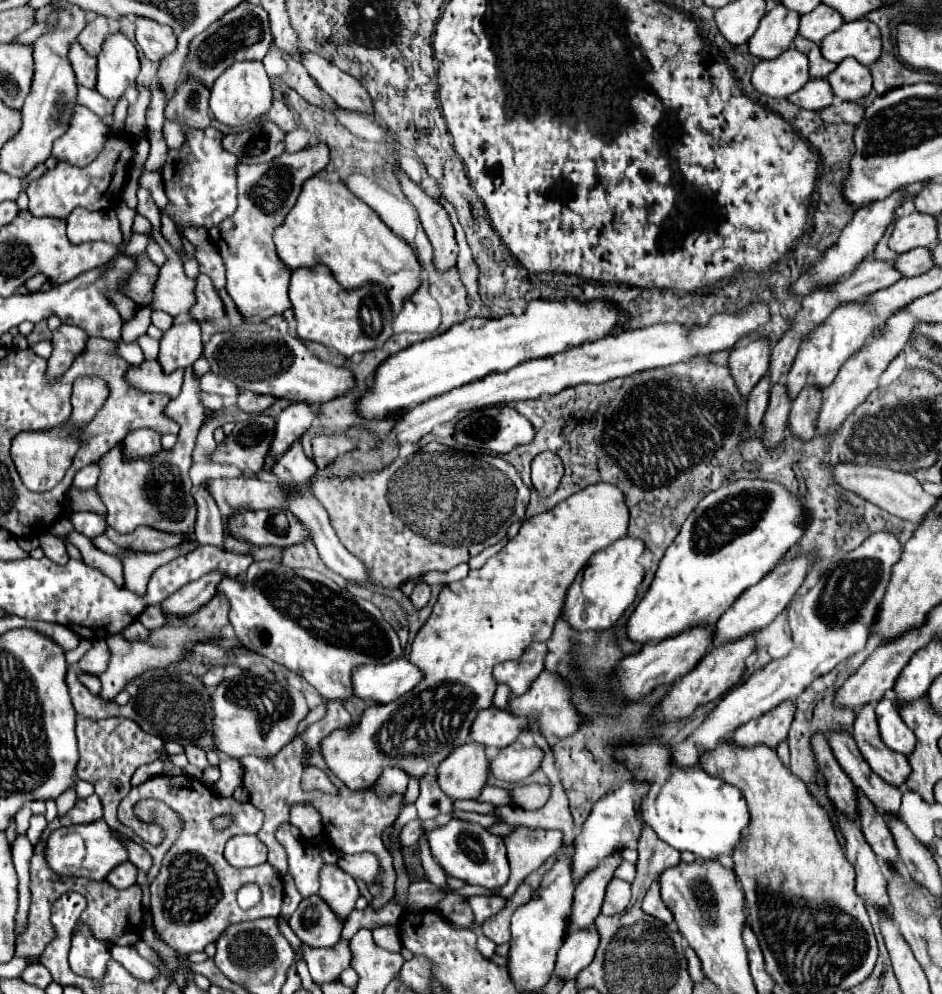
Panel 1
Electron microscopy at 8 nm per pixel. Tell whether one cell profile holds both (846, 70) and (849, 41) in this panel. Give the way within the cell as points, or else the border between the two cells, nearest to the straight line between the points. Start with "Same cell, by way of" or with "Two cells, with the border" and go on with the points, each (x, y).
Two cells, with the border (837, 65), (840, 64), (840, 62), (842, 62), (844, 58), (852, 57), (855, 58), (858, 62), (860, 62), (862, 66), (869, 67)

